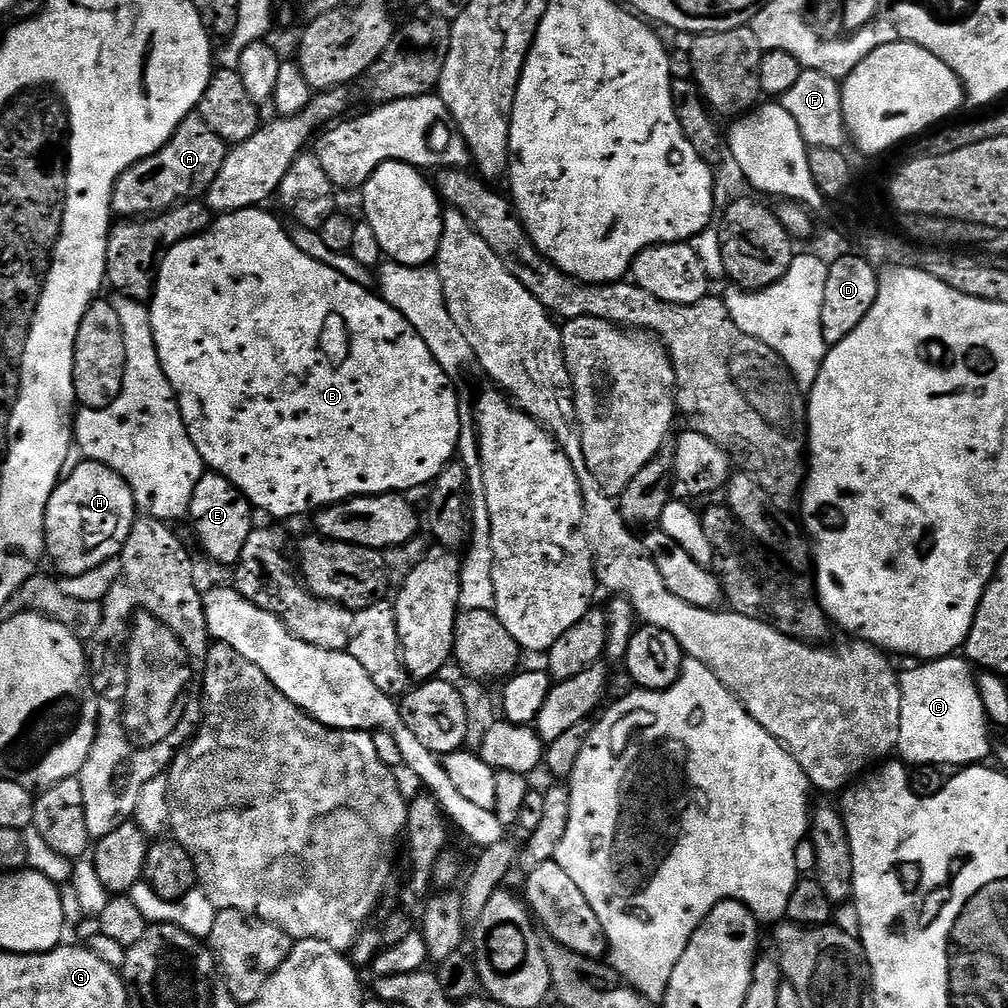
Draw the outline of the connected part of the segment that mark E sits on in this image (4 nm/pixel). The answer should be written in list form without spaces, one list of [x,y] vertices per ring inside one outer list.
[[[211,470],[194,486],[194,498],[190,502],[187,519],[192,520],[192,528],[196,531],[196,540],[200,548],[216,564],[235,566],[242,558],[242,549],[246,546],[246,538],[250,538],[254,527],[252,521],[254,509],[252,504],[224,476]]]

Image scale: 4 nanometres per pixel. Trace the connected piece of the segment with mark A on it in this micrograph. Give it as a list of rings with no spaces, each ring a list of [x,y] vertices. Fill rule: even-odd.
[[[193,114],[183,120],[178,130],[154,154],[142,158],[120,175],[112,191],[112,211],[120,218],[148,218],[153,214],[168,211],[178,204],[203,197],[208,191],[210,182],[218,178],[222,162],[226,162],[229,145],[206,122]]]

